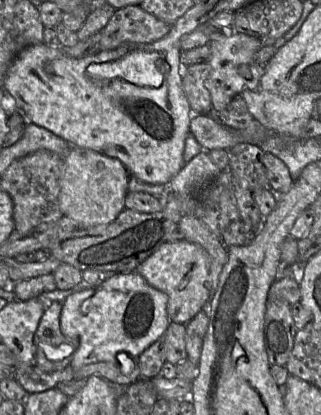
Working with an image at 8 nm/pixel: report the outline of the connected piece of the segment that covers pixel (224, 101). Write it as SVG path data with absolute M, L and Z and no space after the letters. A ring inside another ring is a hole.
M232 28L227 30L228 33L212 34L207 43L211 54L206 61L210 65L206 87L210 93L212 108L217 113L222 111L235 95L244 90L258 89L264 72L264 66L256 62L256 54L262 47L260 38L234 32Z

